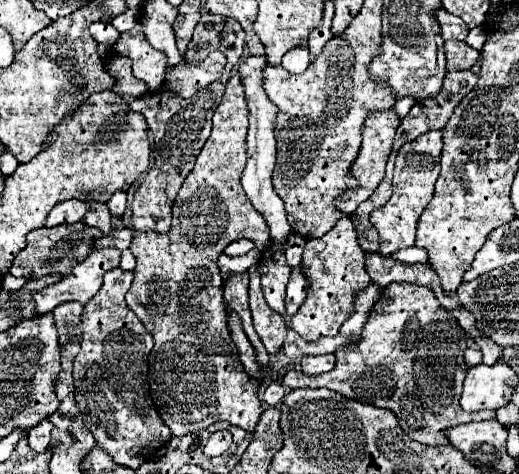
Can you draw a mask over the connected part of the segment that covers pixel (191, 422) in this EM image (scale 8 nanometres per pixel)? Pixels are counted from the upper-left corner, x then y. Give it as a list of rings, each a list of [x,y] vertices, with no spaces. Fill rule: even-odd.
[[[234,74],[228,80],[224,98],[214,112],[212,134],[202,148],[194,170],[188,174],[178,192],[170,234],[136,232],[130,246],[132,254],[136,256],[136,270],[134,282],[126,294],[126,304],[154,336],[154,348],[148,356],[150,398],[154,400],[154,406],[162,422],[170,428],[172,436],[202,430],[202,426],[210,426],[218,420],[226,420],[232,426],[252,432],[262,414],[258,400],[260,384],[242,370],[238,352],[234,350],[234,342],[226,330],[226,302],[222,298],[222,276],[218,272],[218,256],[230,242],[250,238],[258,250],[268,246],[268,226],[264,218],[252,210],[252,204],[240,186],[240,176],[246,166],[246,132],[246,98],[240,76]]]

